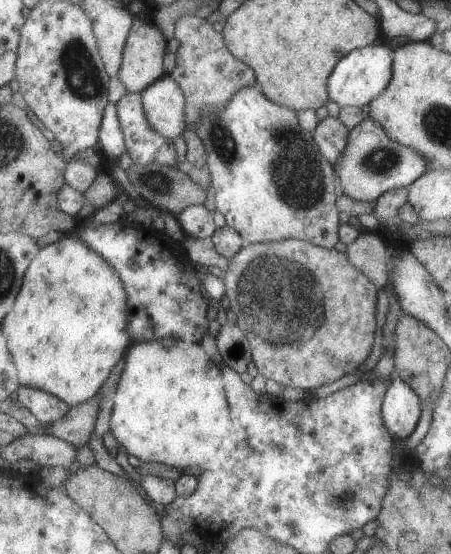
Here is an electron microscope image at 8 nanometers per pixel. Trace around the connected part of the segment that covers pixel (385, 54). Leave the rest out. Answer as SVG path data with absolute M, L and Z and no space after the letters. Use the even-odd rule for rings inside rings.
M379 40L371 45L356 48L337 61L327 78L328 100L340 108L350 106L361 108L381 94L391 80L391 55L385 41Z

